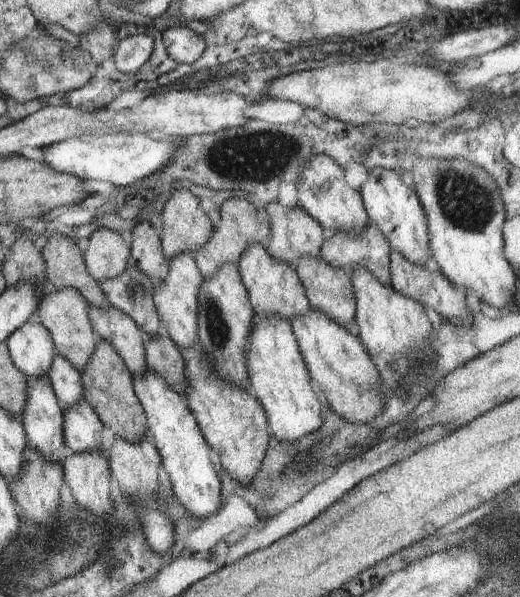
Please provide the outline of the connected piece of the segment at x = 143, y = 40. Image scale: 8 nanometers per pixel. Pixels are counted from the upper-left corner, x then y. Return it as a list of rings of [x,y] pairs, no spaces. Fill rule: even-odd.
[[[149,31],[117,40],[114,46],[114,54],[112,54],[116,71],[121,73],[136,72],[142,64],[146,64],[153,48],[154,39]]]

